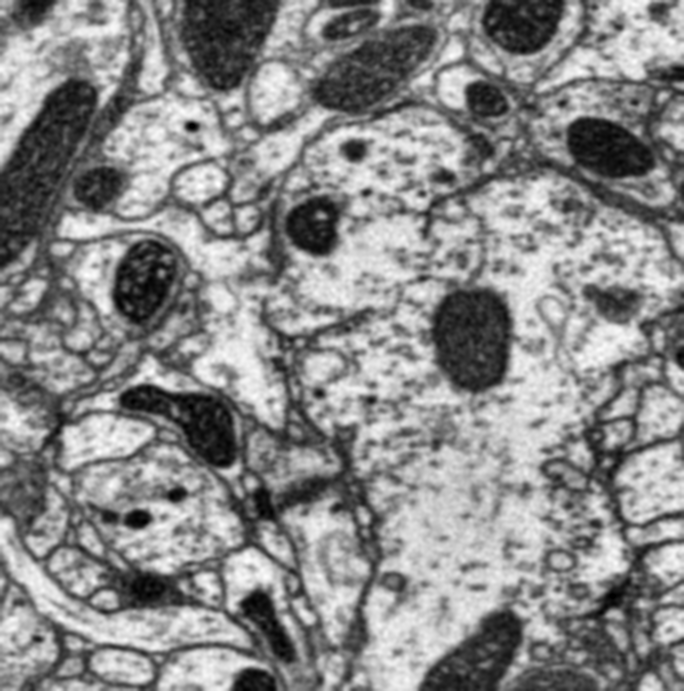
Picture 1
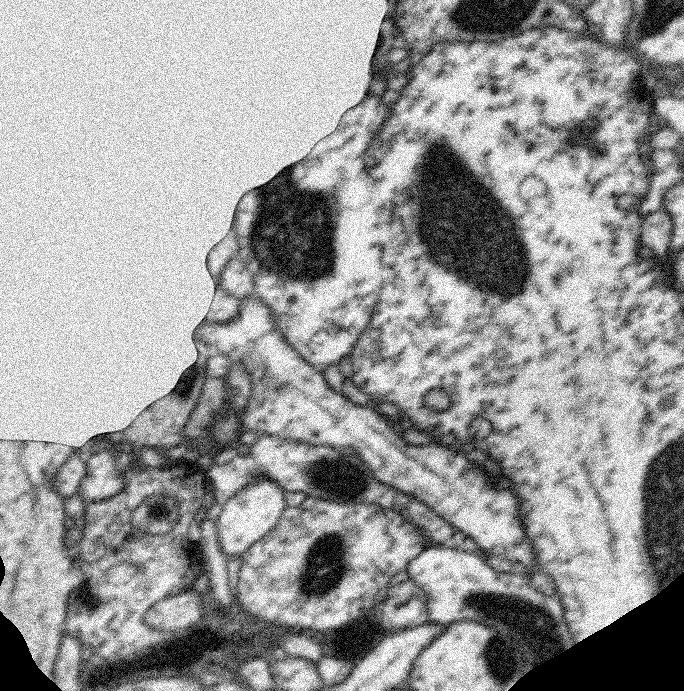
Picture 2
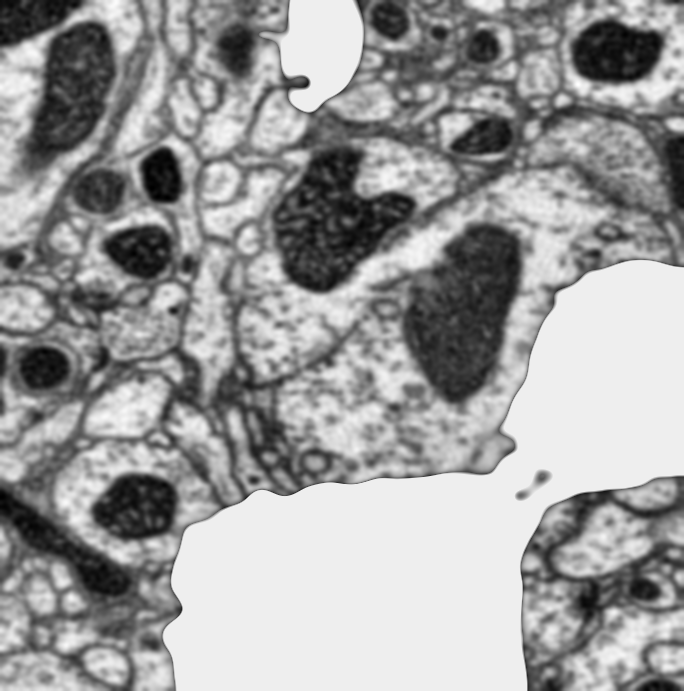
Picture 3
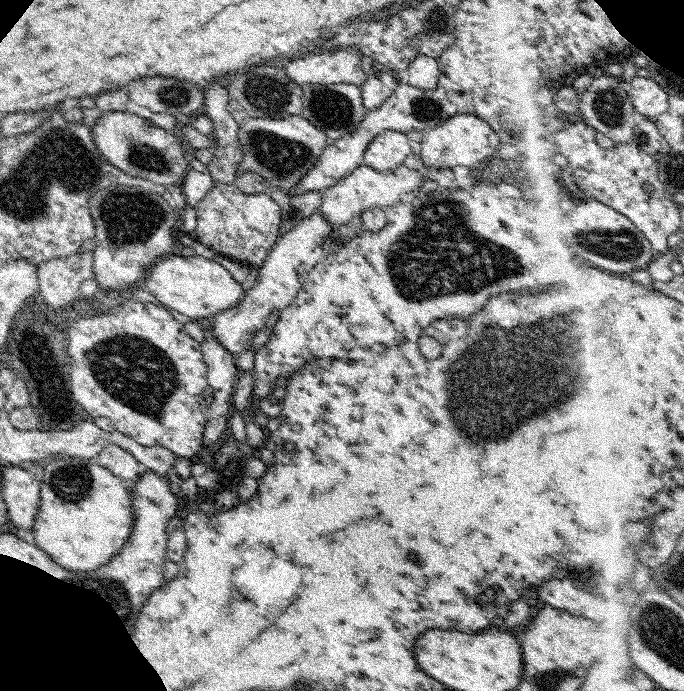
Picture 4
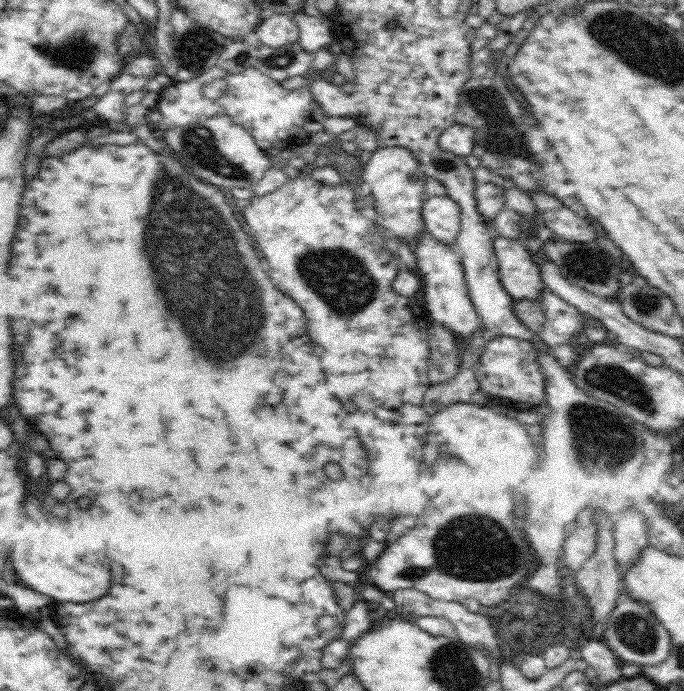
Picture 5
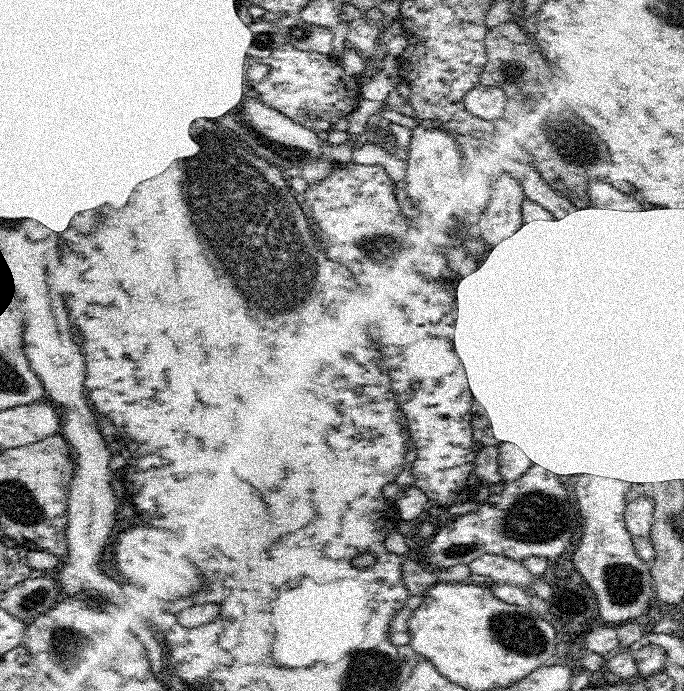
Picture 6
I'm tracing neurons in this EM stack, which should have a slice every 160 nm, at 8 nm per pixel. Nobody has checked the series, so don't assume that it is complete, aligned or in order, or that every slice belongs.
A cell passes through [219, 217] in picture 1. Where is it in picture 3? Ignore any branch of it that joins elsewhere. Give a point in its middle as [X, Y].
[208, 341]

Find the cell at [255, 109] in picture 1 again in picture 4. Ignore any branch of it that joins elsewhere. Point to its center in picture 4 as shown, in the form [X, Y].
[465, 140]

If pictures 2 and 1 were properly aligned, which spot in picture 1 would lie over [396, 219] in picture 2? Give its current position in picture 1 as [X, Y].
[419, 268]

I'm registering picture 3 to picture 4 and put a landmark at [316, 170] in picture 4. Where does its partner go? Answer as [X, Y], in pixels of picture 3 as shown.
[180, 236]

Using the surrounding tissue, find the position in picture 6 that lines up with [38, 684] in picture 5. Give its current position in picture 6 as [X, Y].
[113, 677]

